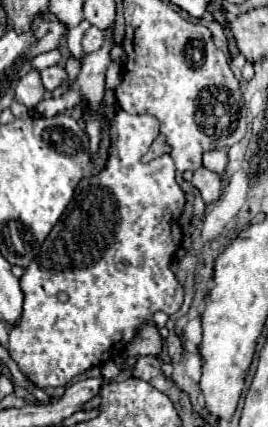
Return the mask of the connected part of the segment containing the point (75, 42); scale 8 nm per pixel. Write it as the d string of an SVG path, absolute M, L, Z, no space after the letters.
M84 19L78 27L74 27L74 29L70 29L68 31L68 49L70 49L70 53L74 55L74 57L78 57L78 59L82 59L84 57L84 53L82 53L82 35L86 33L86 27L90 27L90 23Z

